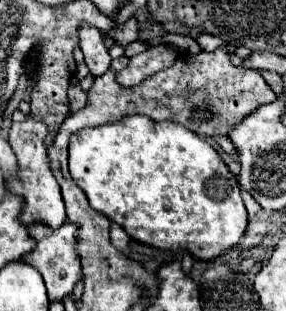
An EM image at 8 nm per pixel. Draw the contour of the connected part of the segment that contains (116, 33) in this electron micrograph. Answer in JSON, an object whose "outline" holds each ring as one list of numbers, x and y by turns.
{"outline":[[131,18,125,24,113,24,111,32,107,32,105,36,113,38,115,44,119,44,119,46,127,46,129,42,139,40,139,22,137,22,137,18]]}

